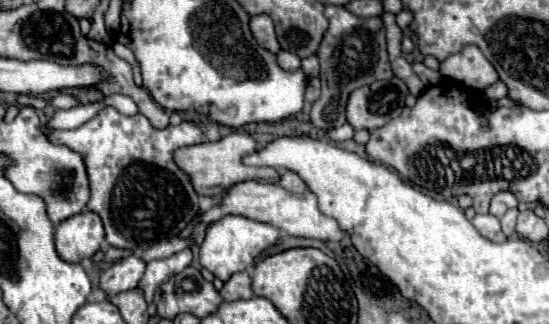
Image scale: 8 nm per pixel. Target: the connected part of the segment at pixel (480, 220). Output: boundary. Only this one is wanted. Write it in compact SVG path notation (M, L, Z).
M476 214L472 218L472 224L490 242L504 242L506 240L506 236L500 230L500 220L496 216L492 216L492 214Z

